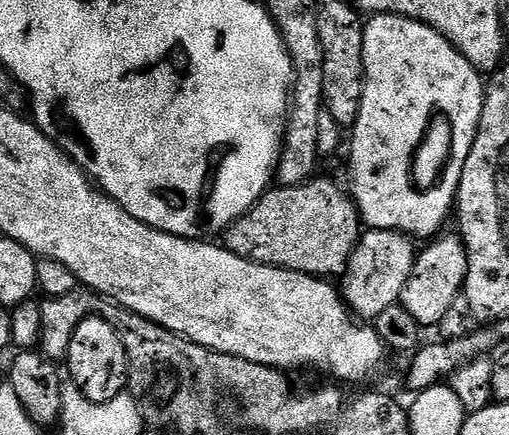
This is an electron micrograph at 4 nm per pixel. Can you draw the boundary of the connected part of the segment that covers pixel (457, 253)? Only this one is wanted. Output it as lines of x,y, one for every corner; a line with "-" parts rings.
439,235
431,239
426,249
419,251
414,257
414,269
402,291
400,308
403,313
423,326
438,324
454,308
454,303
460,300
464,292
468,258
466,245
461,235

